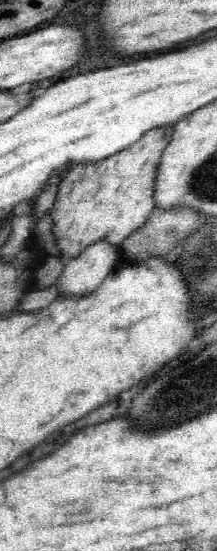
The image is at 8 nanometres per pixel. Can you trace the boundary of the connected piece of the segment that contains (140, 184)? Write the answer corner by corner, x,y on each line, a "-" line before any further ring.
164,125
144,133
140,140
107,159
76,165
58,185
50,208
51,232
60,254
73,259
96,241
108,241
116,247
138,230
154,208
154,176
163,150
171,142
173,125

